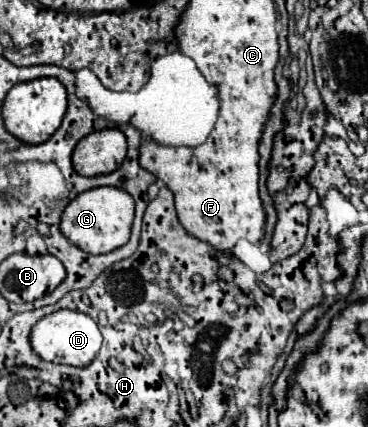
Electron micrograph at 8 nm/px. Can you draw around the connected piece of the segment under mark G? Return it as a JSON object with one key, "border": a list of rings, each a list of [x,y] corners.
{"border":[[[99,186],[77,194],[65,208],[61,216],[63,236],[89,254],[105,254],[129,240],[131,224],[135,214],[135,200],[125,190],[115,186]]]}

